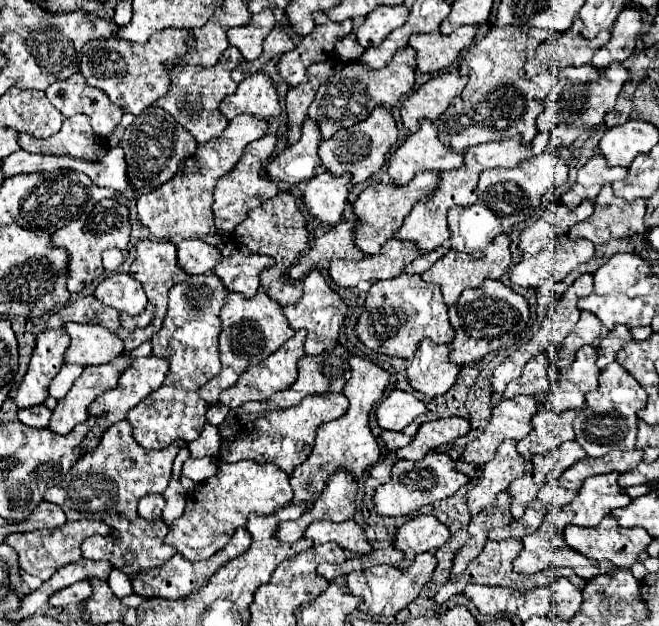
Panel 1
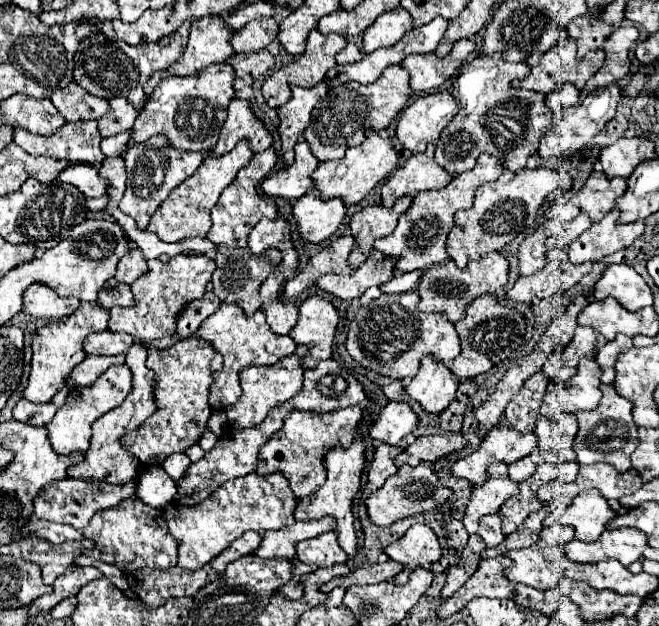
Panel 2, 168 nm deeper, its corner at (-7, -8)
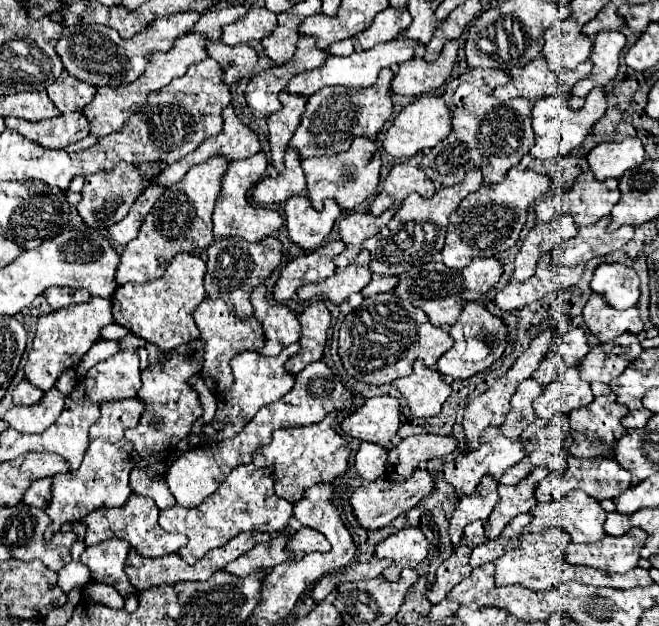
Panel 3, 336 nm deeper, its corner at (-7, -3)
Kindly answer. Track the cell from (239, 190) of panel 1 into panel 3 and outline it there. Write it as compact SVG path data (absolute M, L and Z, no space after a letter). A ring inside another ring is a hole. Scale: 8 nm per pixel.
M264 152L254 154L248 160L236 160L236 162L228 162L228 168L222 176L222 192L216 200L214 212L212 212L212 224L214 224L214 236L224 238L224 236L242 236L248 242L256 242L260 238L272 236L280 226L282 226L282 218L276 210L262 210L260 206L252 206L248 202L248 192L252 190L252 186L260 180L260 176L266 170L266 156Z

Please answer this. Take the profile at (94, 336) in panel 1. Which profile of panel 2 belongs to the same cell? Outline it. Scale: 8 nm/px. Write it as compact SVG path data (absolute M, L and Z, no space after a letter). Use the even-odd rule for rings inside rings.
M108 329L90 333L84 341L84 353L86 355L118 355L126 353L134 339L128 333L112 333Z

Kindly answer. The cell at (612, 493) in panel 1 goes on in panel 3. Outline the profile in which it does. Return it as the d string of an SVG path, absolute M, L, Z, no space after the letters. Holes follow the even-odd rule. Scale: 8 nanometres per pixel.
M572 490L568 496L564 496L558 502L538 502L530 514L532 514L532 522L528 524L528 528L524 528L524 532L562 528L564 532L568 532L572 536L572 542L578 542L578 544L596 542L606 536L606 532L604 532L606 512L600 508L600 504L594 498L588 498L588 494L584 494L582 490Z

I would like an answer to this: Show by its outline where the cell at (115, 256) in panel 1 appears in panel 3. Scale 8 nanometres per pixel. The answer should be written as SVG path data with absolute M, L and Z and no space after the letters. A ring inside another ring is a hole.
M210 158L204 164L192 166L188 174L172 188L168 188L162 198L154 204L150 214L144 218L144 224L138 236L126 244L120 264L116 270L116 282L150 282L164 274L172 256L180 252L194 252L206 248L214 242L212 234L212 208L220 194L220 178L228 162L224 158Z

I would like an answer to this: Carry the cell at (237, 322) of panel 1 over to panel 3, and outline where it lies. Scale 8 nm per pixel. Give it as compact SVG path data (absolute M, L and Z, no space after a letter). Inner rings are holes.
M202 300L196 310L194 310L194 322L202 334L204 340L204 366L202 366L202 374L206 376L206 380L212 384L212 390L216 390L214 394L220 394L224 390L228 390L228 386L232 386L232 372L230 372L230 360L244 352L244 350L258 350L260 346L264 346L264 332L260 322L256 322L256 318L248 318L244 322L240 322L226 306L226 302L220 300Z

